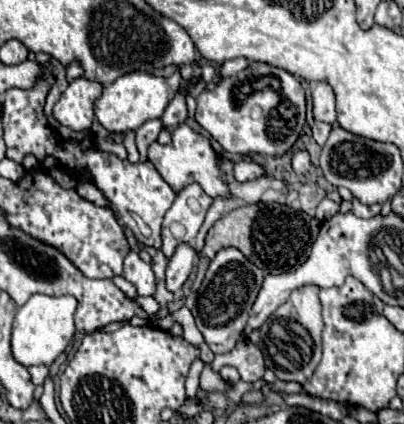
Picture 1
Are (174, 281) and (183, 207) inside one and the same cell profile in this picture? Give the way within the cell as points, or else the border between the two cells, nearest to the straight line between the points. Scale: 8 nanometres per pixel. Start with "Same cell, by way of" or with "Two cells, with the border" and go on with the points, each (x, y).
Two cells, with the border (169, 259), (174, 255), (174, 250), (176, 250), (178, 244), (192, 244)

